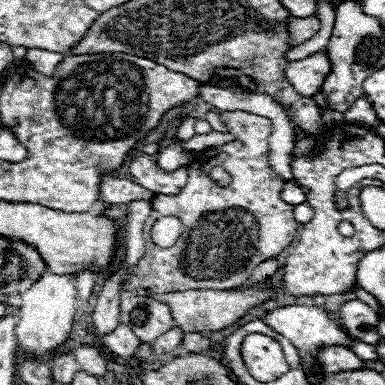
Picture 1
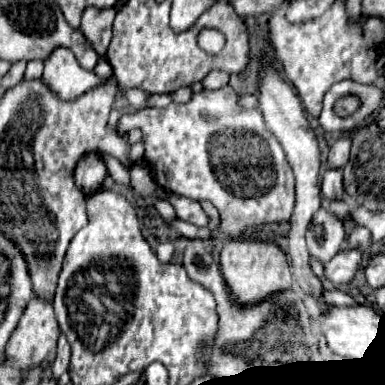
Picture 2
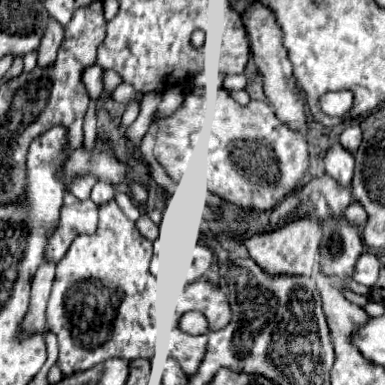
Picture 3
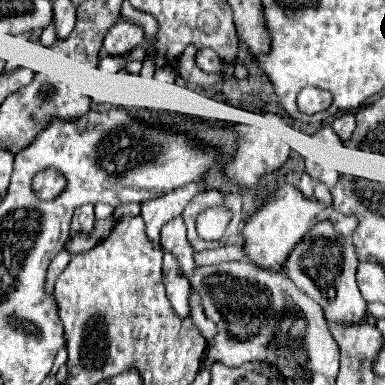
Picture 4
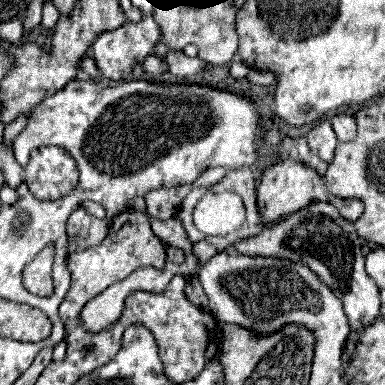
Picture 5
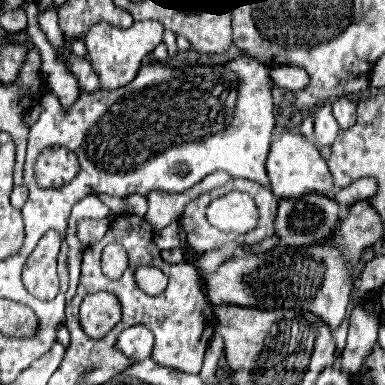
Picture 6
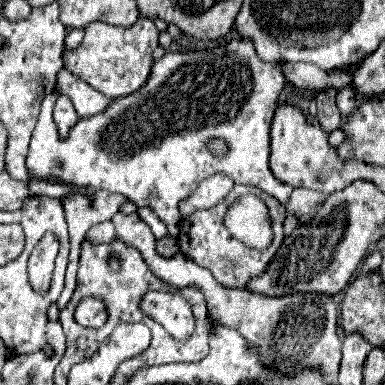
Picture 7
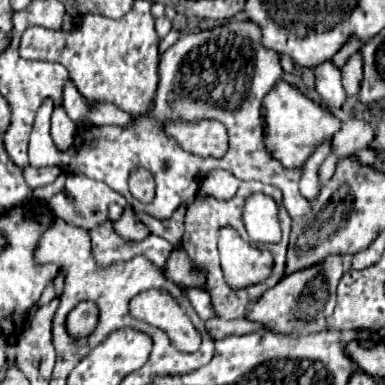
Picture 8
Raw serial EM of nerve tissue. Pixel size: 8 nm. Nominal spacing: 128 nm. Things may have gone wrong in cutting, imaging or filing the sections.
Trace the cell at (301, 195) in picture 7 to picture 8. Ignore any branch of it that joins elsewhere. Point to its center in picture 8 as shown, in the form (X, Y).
(310, 178)

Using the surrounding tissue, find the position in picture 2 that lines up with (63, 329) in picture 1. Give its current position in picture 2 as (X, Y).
(340, 310)

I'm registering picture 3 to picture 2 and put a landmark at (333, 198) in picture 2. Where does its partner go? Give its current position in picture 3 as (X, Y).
(346, 199)

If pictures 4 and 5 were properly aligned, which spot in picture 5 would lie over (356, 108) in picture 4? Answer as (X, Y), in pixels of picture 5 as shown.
(352, 117)

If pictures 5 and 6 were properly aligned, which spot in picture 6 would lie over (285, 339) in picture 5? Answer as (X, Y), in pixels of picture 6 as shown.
(279, 338)

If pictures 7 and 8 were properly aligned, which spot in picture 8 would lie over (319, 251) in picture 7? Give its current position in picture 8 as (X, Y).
(320, 247)

